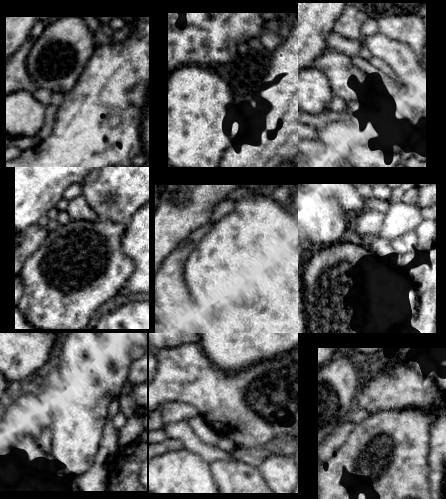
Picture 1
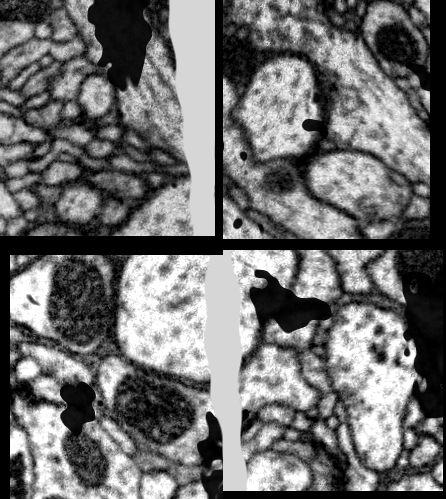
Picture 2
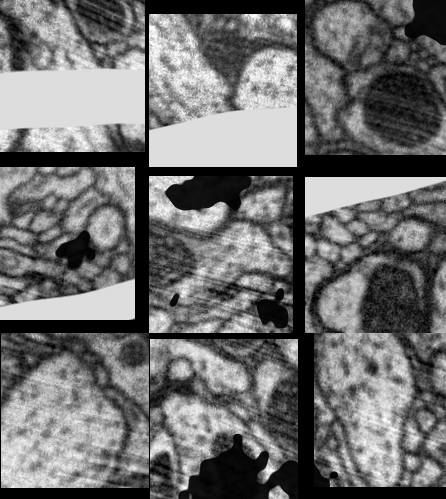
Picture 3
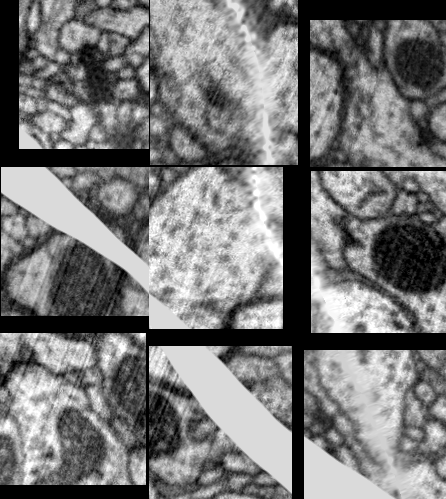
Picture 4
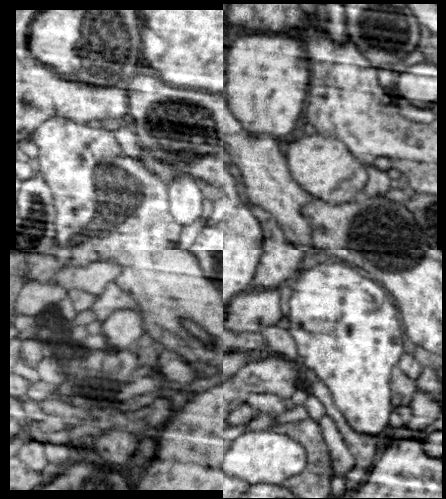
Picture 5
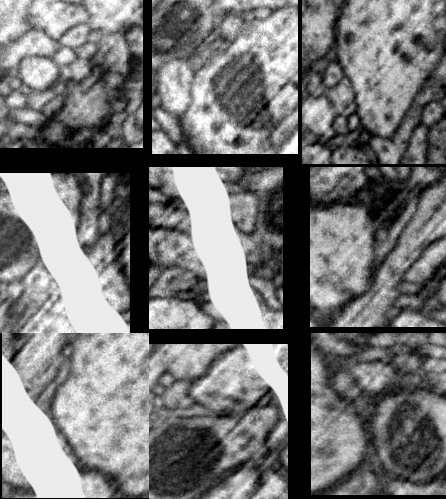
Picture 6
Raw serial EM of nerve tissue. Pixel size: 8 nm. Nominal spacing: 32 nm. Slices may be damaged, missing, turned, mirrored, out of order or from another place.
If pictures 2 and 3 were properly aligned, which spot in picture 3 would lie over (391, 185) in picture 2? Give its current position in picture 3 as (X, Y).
(375, 32)

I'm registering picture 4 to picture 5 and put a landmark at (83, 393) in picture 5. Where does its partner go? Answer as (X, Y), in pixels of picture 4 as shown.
(111, 140)

